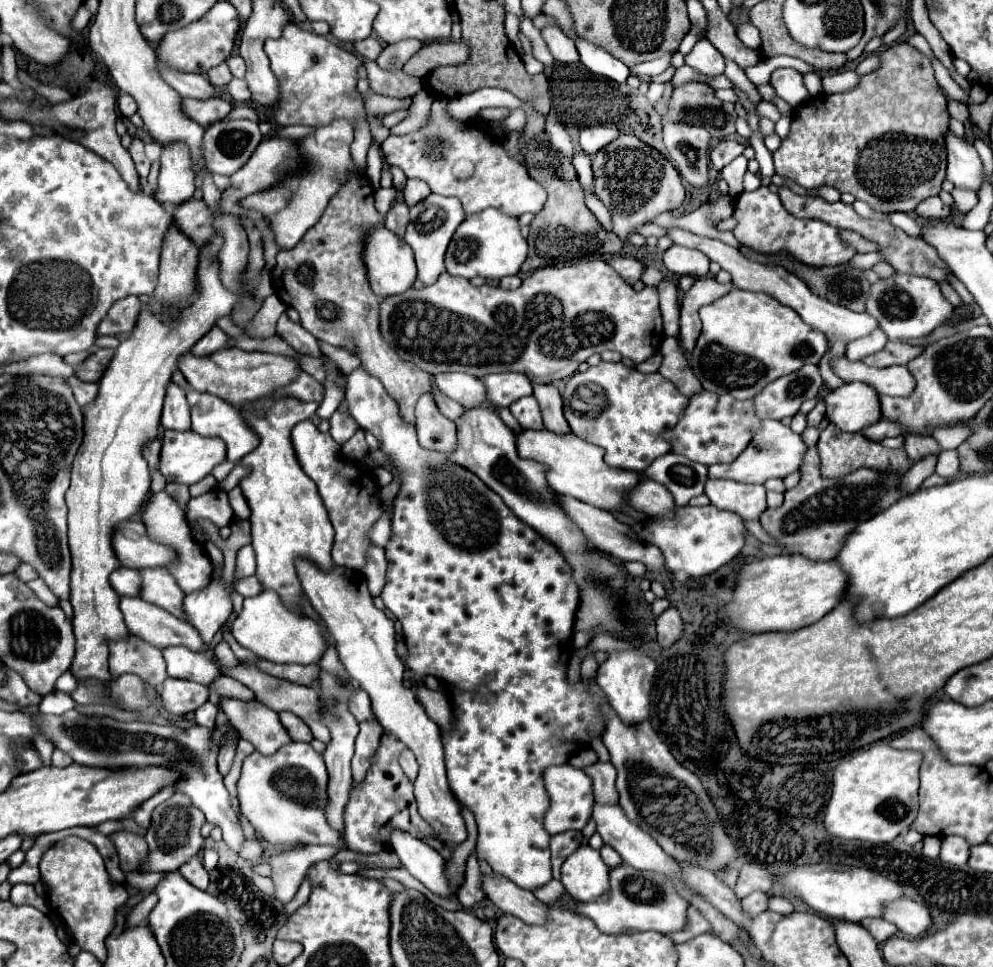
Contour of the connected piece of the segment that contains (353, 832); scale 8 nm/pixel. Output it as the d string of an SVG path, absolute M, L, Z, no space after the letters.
M383 733L379 749L371 757L371 767L363 781L351 785L349 801L345 805L345 845L355 853L381 853L389 849L389 837L395 829L411 833L417 839L435 839L431 825L417 813L417 801L413 795L413 785L407 781L405 773L399 767L399 755L405 751L405 745L391 733Z

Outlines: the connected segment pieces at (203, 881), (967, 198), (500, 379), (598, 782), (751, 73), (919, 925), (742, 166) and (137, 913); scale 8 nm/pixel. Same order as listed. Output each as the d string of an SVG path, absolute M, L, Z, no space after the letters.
M195 855L191 861L187 861L187 865L181 865L179 873L197 889L207 889L209 885L209 873L205 871L203 863L201 863L201 855Z
M955 187L951 191L953 199L955 199L955 207L961 211L961 213L969 213L975 205L977 205L977 193L971 191L971 189L959 189Z
M499 373L481 379L487 389L487 399L497 407L509 407L519 397L531 395L531 383L521 373Z
M593 763L583 767L583 771L593 779L593 791L597 803L617 803L619 795L615 789L615 767L611 763Z
M773 57L773 59L763 59L761 63L753 65L753 67L747 67L745 69L745 75L747 79L753 83L753 85L767 85L771 83L771 73L779 67L793 67L793 69L799 69L801 75L805 73L811 73L811 71L819 71L817 67L813 65L807 65L805 61L799 61L799 59L791 59L791 57Z
M899 897L883 905L883 919L887 919L889 923L895 923L897 929L909 937L923 935L931 925L927 907L919 905L909 897Z
M739 155L737 159L733 159L729 165L721 169L721 177L727 181L731 197L739 197L739 193L743 193L745 171L747 171L747 159L743 155Z
M149 893L139 905L135 905L135 909L129 913L129 917L127 917L127 925L139 925L139 923L143 923L145 919L147 919L147 915L151 913L151 909L157 905L157 901L159 901L159 897L155 895L155 893Z

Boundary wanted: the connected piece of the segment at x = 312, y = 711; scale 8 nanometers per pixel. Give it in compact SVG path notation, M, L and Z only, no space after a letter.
M213 657L213 661L215 661L215 665L219 667L221 675L227 675L227 677L233 677L233 679L241 681L241 683L243 683L245 687L249 687L249 689L255 693L255 697L257 697L261 703L265 703L269 709L295 713L297 717L301 717L301 719L309 725L309 729L313 731L313 737L315 737L315 739L319 739L319 741L323 741L323 743L329 741L327 727L319 721L319 693L315 693L313 687L303 687L303 685L295 685L295 683L289 683L289 681L281 681L279 677L267 675L267 673L263 673L261 669L253 667L253 665L243 665L243 663L239 663L239 665L235 665L235 667L223 667L223 665L219 665L219 661L217 661L215 657Z

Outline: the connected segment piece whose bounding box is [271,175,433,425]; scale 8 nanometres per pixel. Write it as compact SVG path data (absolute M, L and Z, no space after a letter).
M355 175L331 197L323 217L305 233L291 251L277 253L277 267L271 271L271 283L277 297L297 309L301 325L319 341L343 345L351 337L357 343L357 353L363 367L375 375L385 391L397 401L405 423L415 425L417 399L433 387L431 375L415 369L407 361L399 361L395 351L379 337L377 309L379 297L371 291L365 267L361 261L361 239L369 227L383 225L383 215L373 205L373 187L369 177Z

